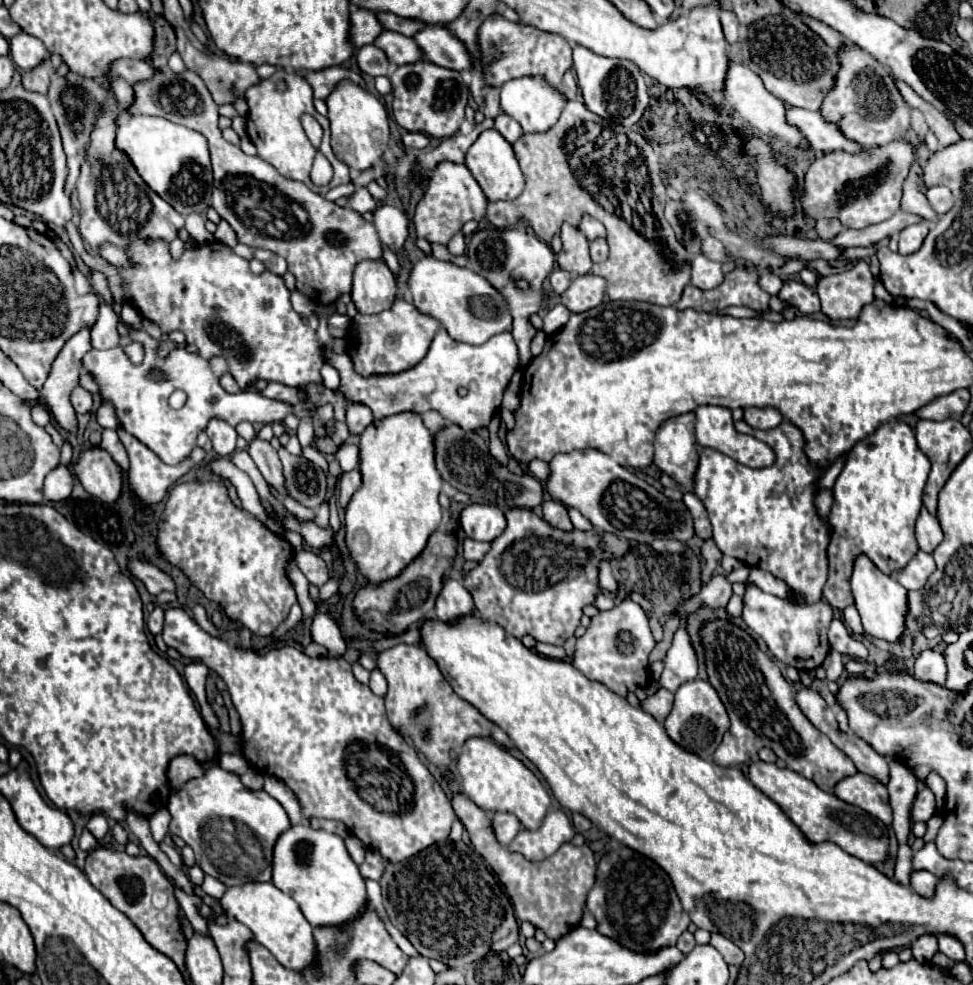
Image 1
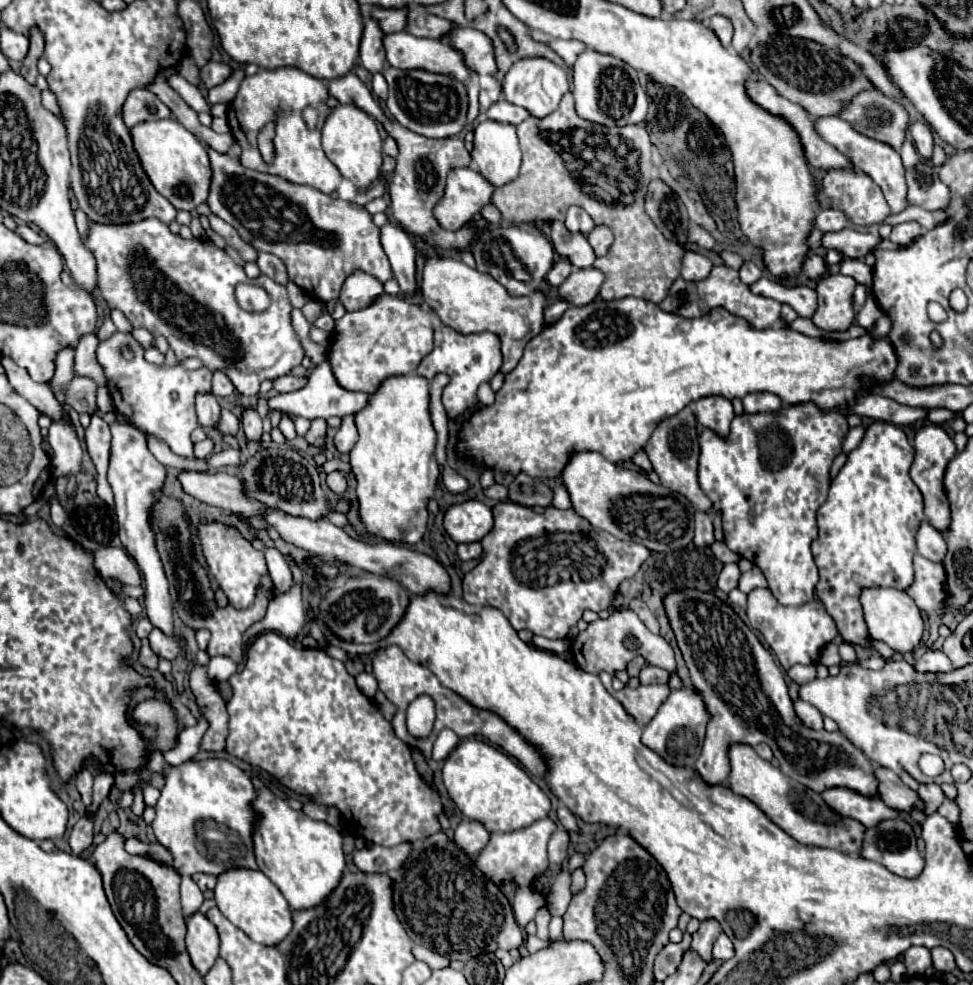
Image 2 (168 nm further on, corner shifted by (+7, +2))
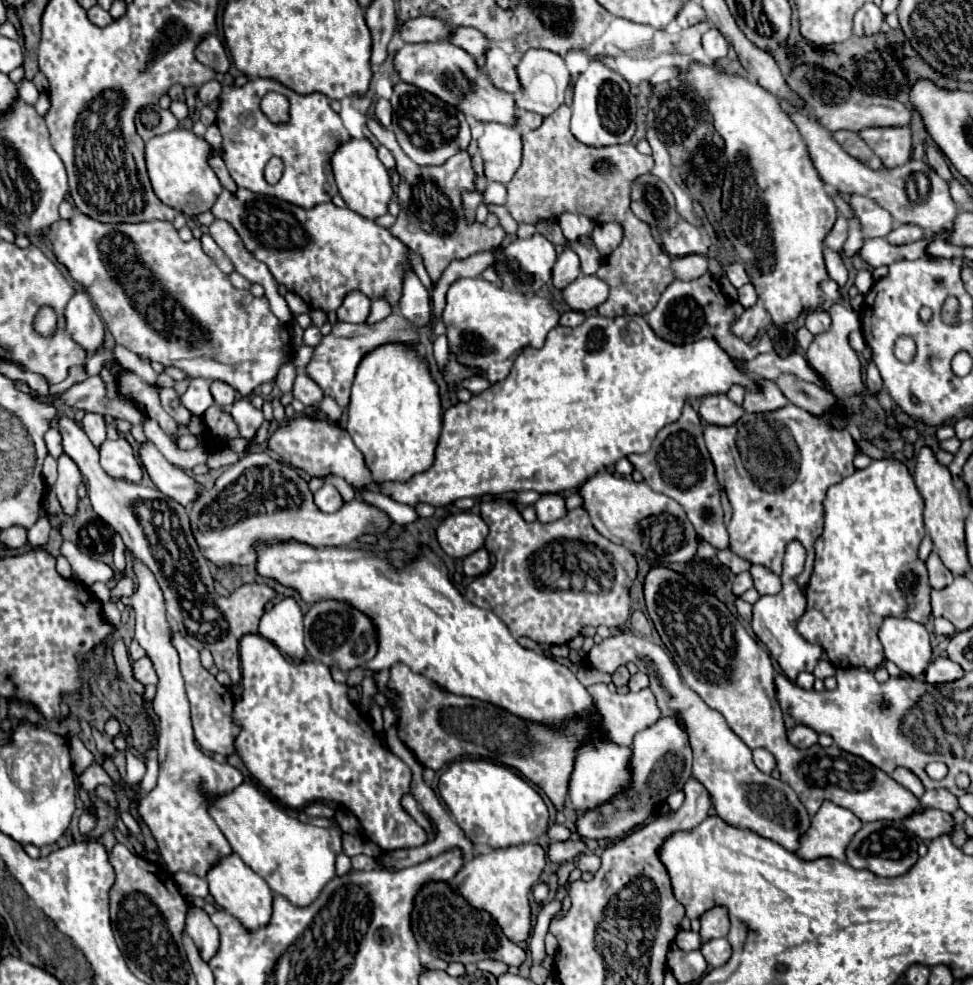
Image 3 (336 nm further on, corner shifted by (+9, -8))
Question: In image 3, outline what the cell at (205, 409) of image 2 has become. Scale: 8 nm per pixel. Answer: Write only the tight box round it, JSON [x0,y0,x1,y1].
[182,379,214,417]

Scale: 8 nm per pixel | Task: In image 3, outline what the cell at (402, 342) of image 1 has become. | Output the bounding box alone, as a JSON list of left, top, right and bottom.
[306,313,420,409]

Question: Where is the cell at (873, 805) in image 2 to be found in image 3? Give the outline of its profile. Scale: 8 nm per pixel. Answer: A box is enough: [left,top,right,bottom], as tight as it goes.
[796,801,864,861]

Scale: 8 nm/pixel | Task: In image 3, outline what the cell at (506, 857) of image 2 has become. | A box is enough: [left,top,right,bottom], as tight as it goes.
[452,843,546,943]

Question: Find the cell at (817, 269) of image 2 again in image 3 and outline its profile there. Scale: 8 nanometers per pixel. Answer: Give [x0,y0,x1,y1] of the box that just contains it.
[820,279,840,301]

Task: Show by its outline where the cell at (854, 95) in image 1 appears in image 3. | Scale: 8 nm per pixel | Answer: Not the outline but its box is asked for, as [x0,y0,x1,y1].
[858,127,912,167]

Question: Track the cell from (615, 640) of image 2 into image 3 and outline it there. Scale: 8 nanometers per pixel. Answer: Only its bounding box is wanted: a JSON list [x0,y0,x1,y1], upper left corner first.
[588,631,810,851]

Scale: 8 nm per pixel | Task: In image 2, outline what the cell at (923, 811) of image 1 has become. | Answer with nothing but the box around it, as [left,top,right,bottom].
[918,783,946,813]

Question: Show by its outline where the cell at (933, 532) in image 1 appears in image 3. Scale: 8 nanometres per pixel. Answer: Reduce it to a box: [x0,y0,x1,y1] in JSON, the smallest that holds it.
[926,551,954,589]

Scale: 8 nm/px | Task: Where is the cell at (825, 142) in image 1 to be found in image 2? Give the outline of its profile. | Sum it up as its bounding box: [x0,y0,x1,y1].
[814,117,908,213]

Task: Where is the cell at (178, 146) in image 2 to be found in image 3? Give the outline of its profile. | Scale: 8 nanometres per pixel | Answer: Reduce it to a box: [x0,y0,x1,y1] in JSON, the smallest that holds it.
[146,127,222,217]

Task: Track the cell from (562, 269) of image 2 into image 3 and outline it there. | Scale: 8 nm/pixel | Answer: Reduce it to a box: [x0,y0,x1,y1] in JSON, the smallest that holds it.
[552,247,580,291]

